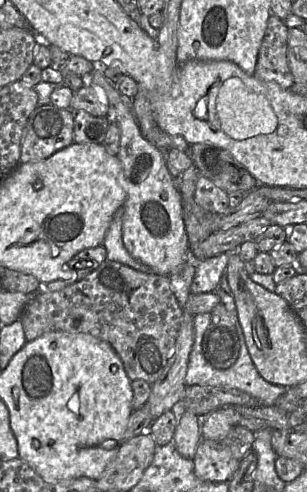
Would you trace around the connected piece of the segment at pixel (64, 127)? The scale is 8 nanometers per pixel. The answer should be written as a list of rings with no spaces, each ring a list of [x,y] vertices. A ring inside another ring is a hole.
[[[53,104],[37,106],[29,116],[21,139],[20,163],[39,162],[73,140],[74,113]]]

